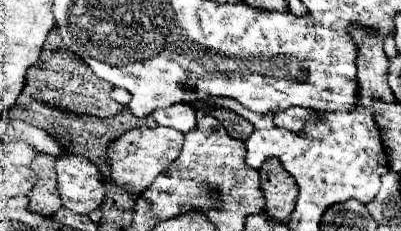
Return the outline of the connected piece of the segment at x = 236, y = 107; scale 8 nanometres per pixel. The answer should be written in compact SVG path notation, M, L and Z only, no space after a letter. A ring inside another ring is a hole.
M206 98L208 104L212 106L226 106L230 110L234 110L237 114L251 122L255 129L271 129L274 125L274 114L256 114L256 112L250 112L246 108L242 108L240 104L236 104L234 100L224 100L224 98Z

